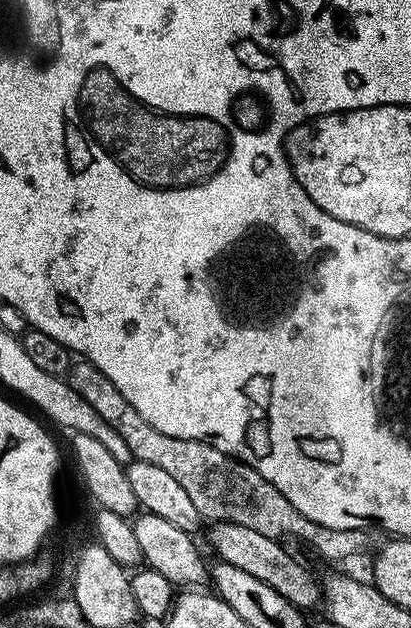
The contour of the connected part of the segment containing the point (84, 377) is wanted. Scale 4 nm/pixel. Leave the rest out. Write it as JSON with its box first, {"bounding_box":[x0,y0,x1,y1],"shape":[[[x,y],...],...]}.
{"bounding_box":[68,360,366,561],"shape":[[[79,360],[71,364],[68,384],[74,388],[93,409],[128,443],[131,458],[135,461],[153,463],[168,475],[174,476],[184,486],[186,494],[192,498],[196,511],[207,522],[223,521],[224,523],[240,523],[240,527],[252,527],[252,531],[260,531],[260,535],[281,542],[284,537],[295,537],[298,541],[307,541],[326,561],[346,561],[366,549],[365,529],[329,529],[323,525],[312,523],[260,471],[248,467],[242,461],[229,457],[224,451],[216,451],[203,441],[192,439],[176,439],[172,435],[164,435],[164,431],[156,431],[148,419],[140,416],[140,411],[112,387],[112,379],[108,379],[90,361]]]}

